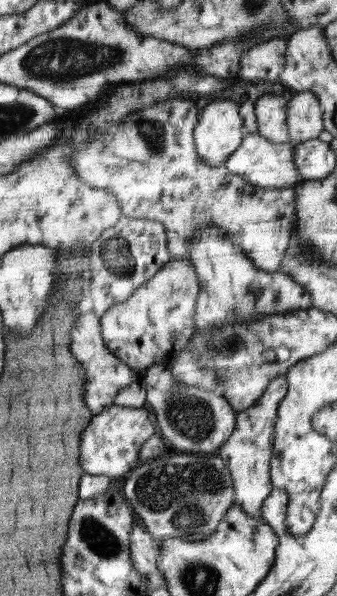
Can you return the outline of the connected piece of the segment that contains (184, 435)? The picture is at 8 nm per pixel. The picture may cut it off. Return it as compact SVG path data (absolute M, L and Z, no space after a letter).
M167 364L153 365L148 367L144 373L146 382L146 400L153 407L156 421L159 422L159 428L161 428L161 434L165 440L171 442L171 447L187 453L205 452L210 454L220 449L223 444L227 442L231 433L235 431L235 414L237 411L233 410L230 402L225 397L211 390L207 392L196 386L189 386L188 384L178 382L178 380L173 378Z

